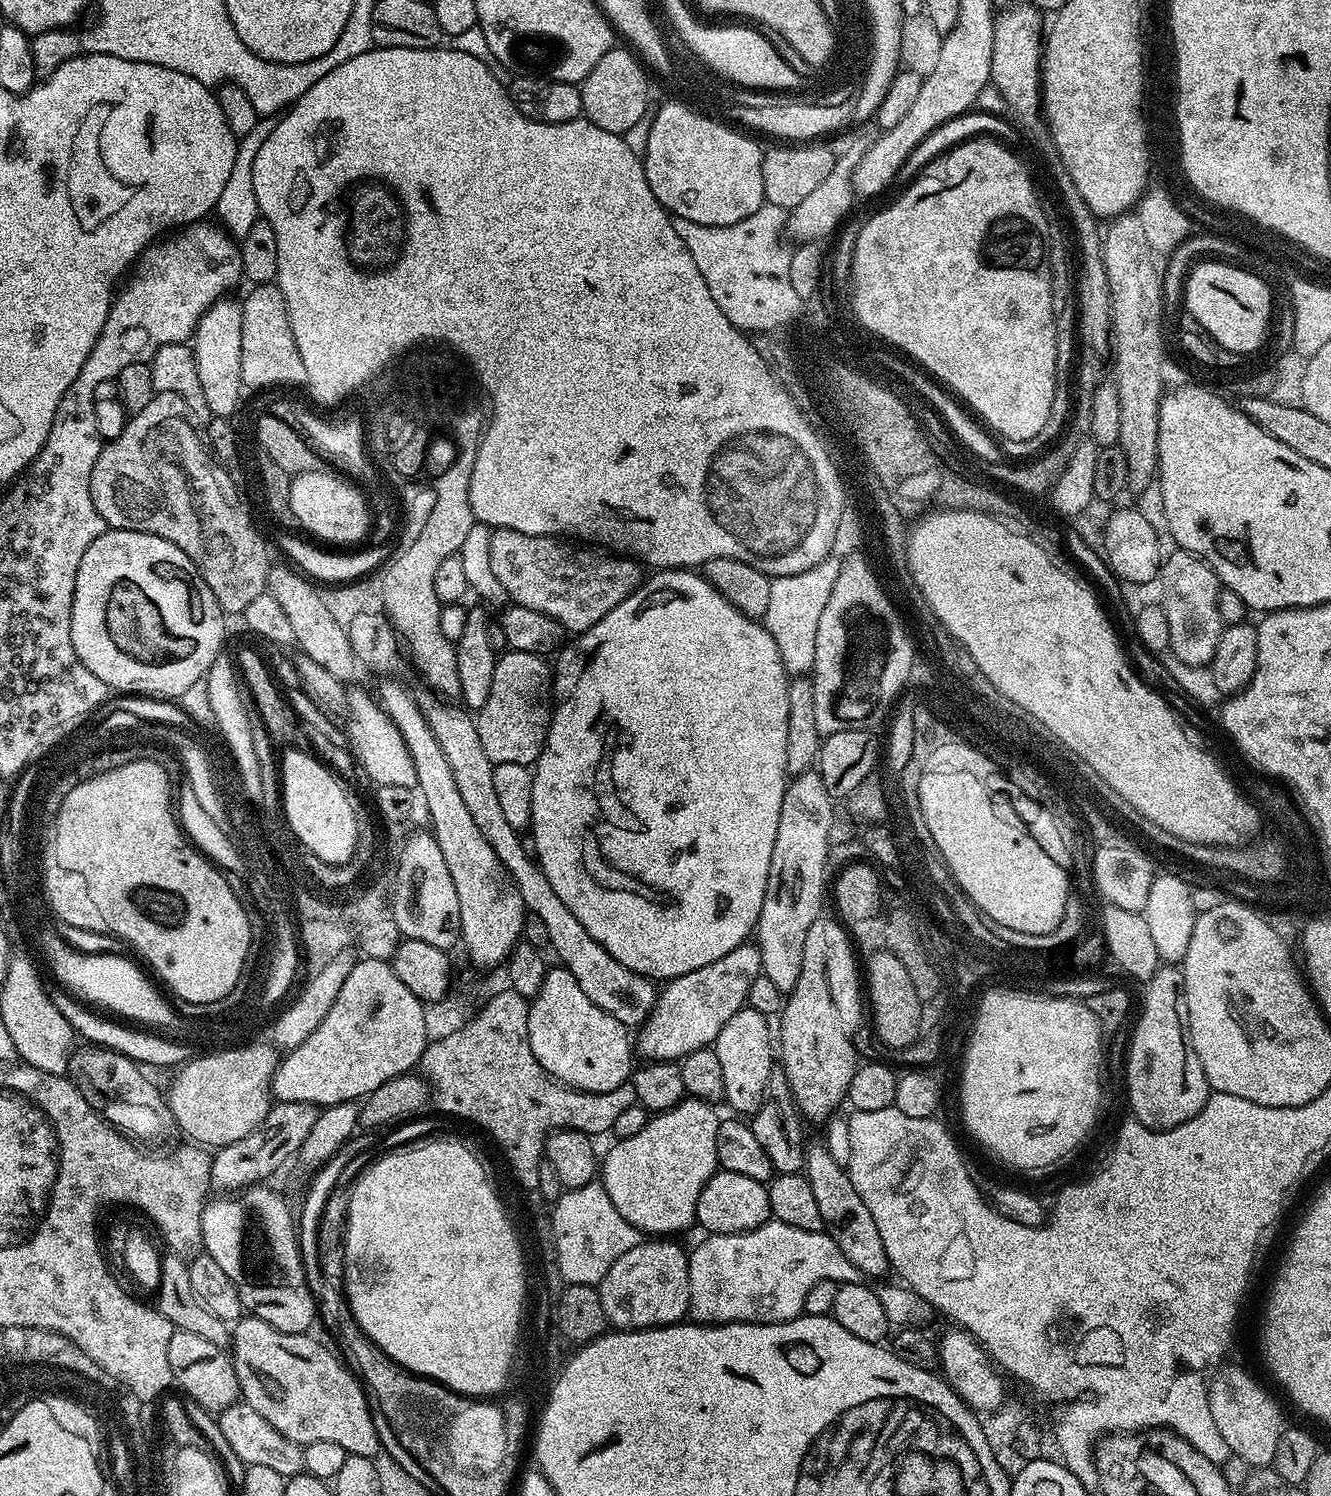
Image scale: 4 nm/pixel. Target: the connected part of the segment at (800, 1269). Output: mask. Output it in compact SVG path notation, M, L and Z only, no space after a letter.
M769 1220L760 1227L745 1229L742 1232L711 1233L693 1250L689 1251L688 1258L688 1313L689 1319L697 1324L777 1324L790 1321L801 1315L804 1310L807 1291L820 1281L834 1281L836 1283L861 1284L865 1281L862 1273L839 1249L827 1232L799 1230L797 1227L788 1226L781 1220Z

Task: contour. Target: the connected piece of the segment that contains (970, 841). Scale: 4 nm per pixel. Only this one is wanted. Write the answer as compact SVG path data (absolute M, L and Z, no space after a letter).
M967 774L959 776L927 776L924 785L917 786L917 802L930 838L936 844L945 867L951 872L957 887L970 899L993 925L1022 931L1030 935L1042 935L1054 931L1064 916L1070 895L1065 865L1050 858L1038 842L1023 827L1015 828L996 813L989 797L989 789L981 790Z

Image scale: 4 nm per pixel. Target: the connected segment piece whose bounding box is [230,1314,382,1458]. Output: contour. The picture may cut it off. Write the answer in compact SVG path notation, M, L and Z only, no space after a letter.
M251 1314L235 1321L232 1328L230 1355L243 1403L258 1410L278 1434L298 1445L335 1442L350 1456L375 1458L382 1447L368 1409L369 1397L349 1365L332 1352L312 1334L283 1332Z

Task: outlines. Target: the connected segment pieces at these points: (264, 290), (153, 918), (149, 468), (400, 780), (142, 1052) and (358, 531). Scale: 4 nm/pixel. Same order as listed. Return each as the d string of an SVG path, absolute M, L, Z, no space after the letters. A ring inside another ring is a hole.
M257 284L251 289L245 300L242 300L242 378L241 385L248 388L272 388L275 384L307 385L306 366L302 366L302 354L294 342L294 330L290 326L290 314L282 290L275 284Z
M130 761L126 762L125 765L118 766L116 769L110 769L109 772L99 772L90 777L88 780L83 780L80 785L74 786L68 794L66 794L65 800L61 804L60 812L55 816L55 824L60 828L59 836L59 852L60 852L60 861L63 861L63 865L70 866L71 869L75 869L75 872L84 873L84 876L87 877L88 884L92 885L93 895L96 896L96 904L100 905L100 910L104 914L104 918L108 921L108 924L112 925L112 928L116 929L116 937L119 938L125 945L131 946L139 955L148 962L149 966L157 972L158 975L164 979L164 984L166 987L172 991L171 995L175 998L187 997L187 1000L197 1000L197 1001L209 1001L218 1002L220 999L224 999L232 990L234 990L235 983L238 982L239 975L243 972L243 963L246 962L247 952L250 950L251 946L251 934L250 934L250 922L247 921L247 911L244 908L242 902L234 894L232 889L232 884L229 878L211 859L203 860L198 853L195 852L193 845L190 843L188 836L184 834L181 829L181 825L178 823L177 813L174 811L174 799L172 796L171 786L168 782L166 770L156 764L154 761Z
M158 392L150 406L145 406L129 419L118 438L101 447L98 462L94 462L94 470L90 474L90 494L108 528L166 538L178 546L190 562L194 562L198 574L202 574L206 586L210 586L221 612L243 614L246 606L267 589L270 557L264 553L256 532L240 512L240 504L236 504L236 496L232 496L232 484L228 484L228 480L224 480L224 476L204 460L199 438L197 429L188 421L184 400L178 398L178 394ZM256 570L260 576L255 576Z
M349 691L347 720L348 736L352 739L351 751L363 774L365 772L373 780L373 785L417 787L414 758L410 758L410 750L406 750L406 742L402 742L398 726L394 726L392 719L380 708L380 701L375 695Z
M44 977L43 990L46 991L47 997L54 1003L54 1006L57 1007L58 1012L66 1018L73 1033L77 1037L82 1036L86 1039L83 1041L91 1045L114 1049L114 1051L122 1053L123 1056L130 1057L131 1060L135 1061L137 1064L148 1068L150 1068L150 1066L158 1066L160 1068L174 1066L173 1068L176 1068L187 1063L188 1060L193 1057L194 1050L177 1040L170 1038L166 1040L160 1036L148 1033L151 1031L132 1027L138 1029L134 1030L116 1022L106 1020L100 1016L96 1016L88 1010L90 1009L89 1007L86 1007L83 1003L77 1002L75 997L72 997L65 989L62 989L60 982L58 982L55 977Z
M323 470L303 472L291 477L289 502L296 515L296 523L305 533L313 532L315 539L333 540L336 544L352 544L370 532L370 508L364 505L364 496L355 483L343 480L343 475Z

